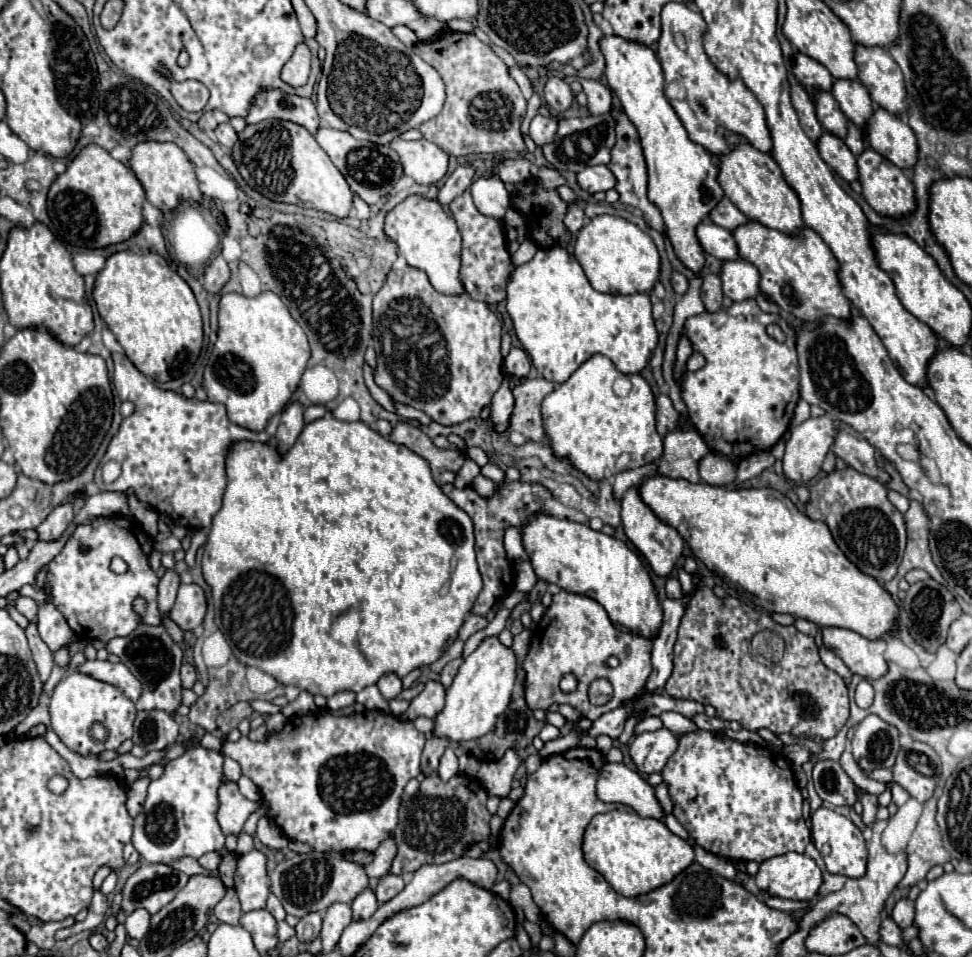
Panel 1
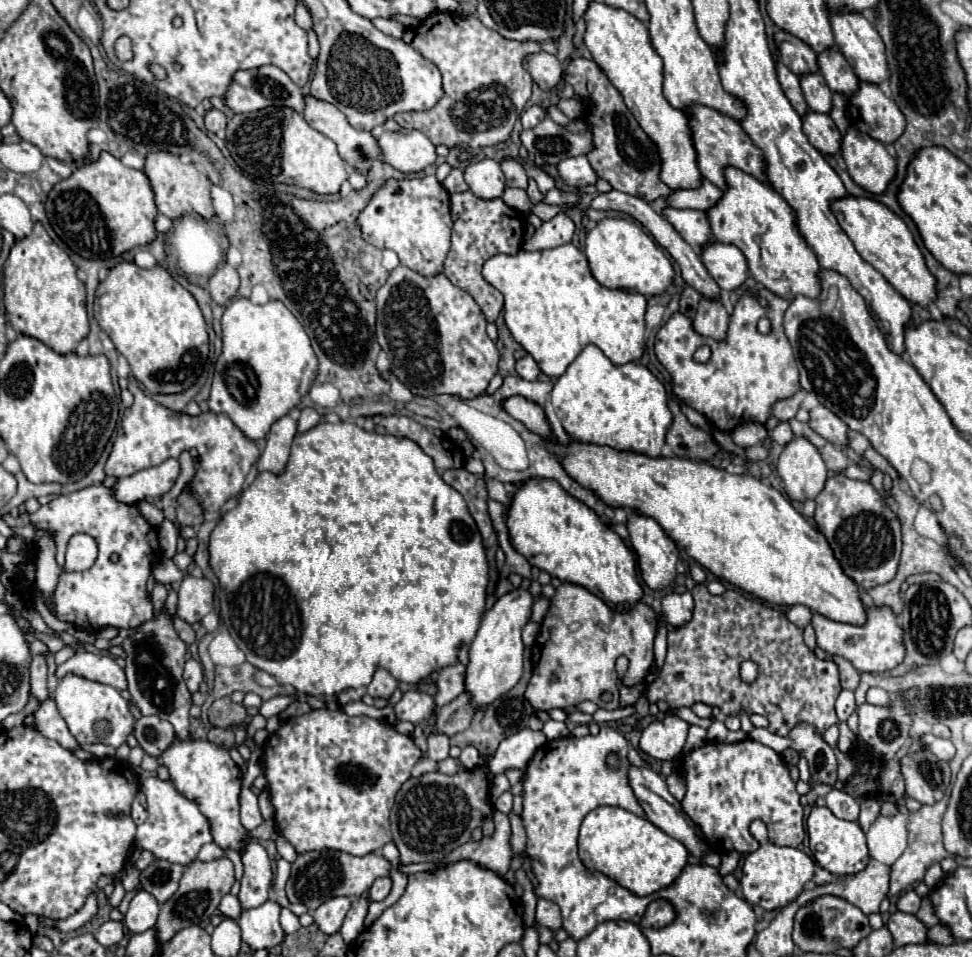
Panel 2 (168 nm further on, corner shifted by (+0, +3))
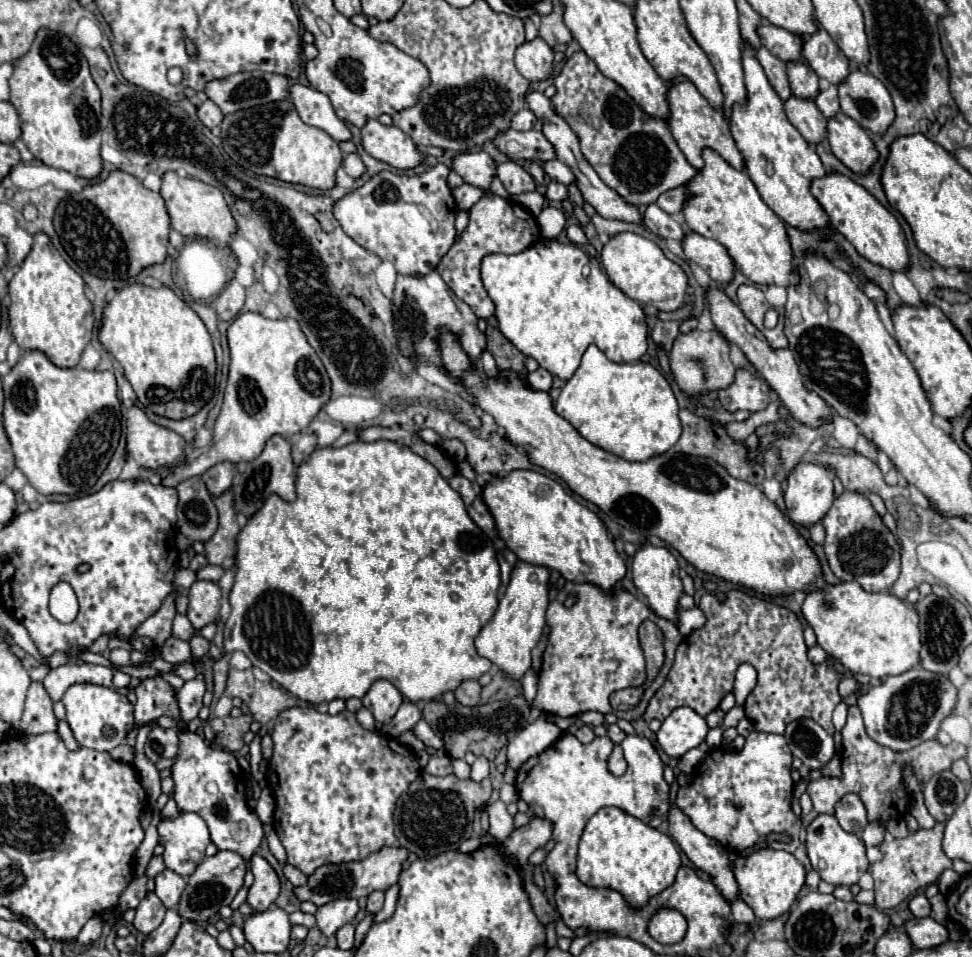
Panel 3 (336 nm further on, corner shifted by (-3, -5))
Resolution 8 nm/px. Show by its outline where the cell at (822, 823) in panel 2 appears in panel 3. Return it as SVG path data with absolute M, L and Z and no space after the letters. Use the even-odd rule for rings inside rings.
M819 814L809 826L807 826L807 854L811 860L813 870L817 872L818 864L821 861L826 868L818 870L821 880L833 886L851 886L857 884L861 874L869 870L869 860L865 856L865 844L855 836L845 832L837 818L833 814Z

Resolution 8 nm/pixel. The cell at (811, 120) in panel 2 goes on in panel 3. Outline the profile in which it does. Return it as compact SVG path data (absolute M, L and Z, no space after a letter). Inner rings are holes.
M789 96L789 100L785 100L783 106L789 122L801 132L801 136L807 142L819 144L827 136L827 118L821 116L813 100Z

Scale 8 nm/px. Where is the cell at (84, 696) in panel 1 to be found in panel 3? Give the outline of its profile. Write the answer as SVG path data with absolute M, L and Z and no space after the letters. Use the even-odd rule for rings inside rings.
M73 684L63 696L63 704L67 708L67 722L79 746L111 752L115 746L125 742L127 732L133 728L133 704L127 700L127 696L115 692L113 688L97 684Z

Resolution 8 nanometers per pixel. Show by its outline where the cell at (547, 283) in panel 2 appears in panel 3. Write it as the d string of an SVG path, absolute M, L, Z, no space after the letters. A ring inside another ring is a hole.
M539 240L537 244L531 244L529 248L525 248L525 252L519 252L519 254L489 254L489 256L485 256L485 258L481 260L481 280L483 280L483 286L485 286L487 294L489 294L489 298L491 298L493 304L495 304L495 318L497 318L497 322L499 322L501 334L503 334L509 342L513 342L513 346L515 346L517 350L521 350L521 352L523 352L525 356L529 356L529 358L535 358L541 368L549 370L553 376L559 376L561 380L569 380L569 378L573 376L573 372L579 368L581 356L583 356L583 352L587 350L589 344L599 346L599 350L605 352L605 356L607 356L611 362L637 362L637 360L647 352L647 324L645 324L645 312L643 312L641 304L635 302L635 300L631 300L629 296L625 296L617 286L611 284L611 280L603 274L603 270L599 270L599 268L595 268L595 266L593 266L593 272L589 274L589 278L585 278L583 272L581 272L585 266L589 266L589 258L585 256L583 250L579 250L575 244L561 244L561 242L557 242L557 240L551 240L551 242Z

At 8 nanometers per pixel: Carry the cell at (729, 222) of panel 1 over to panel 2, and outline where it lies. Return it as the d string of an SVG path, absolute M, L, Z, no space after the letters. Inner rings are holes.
M704 180L700 188L696 190L678 190L668 196L668 202L674 208L692 208L692 210L702 210L708 212L712 206L716 206L722 198L722 190L714 186L712 182Z

